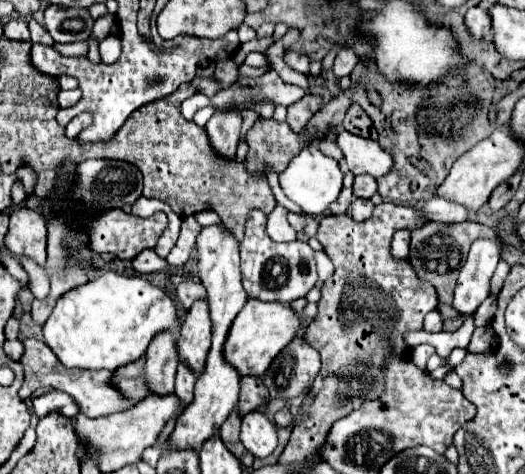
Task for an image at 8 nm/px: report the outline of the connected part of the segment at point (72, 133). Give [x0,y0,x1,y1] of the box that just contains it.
[66,115,92,139]

